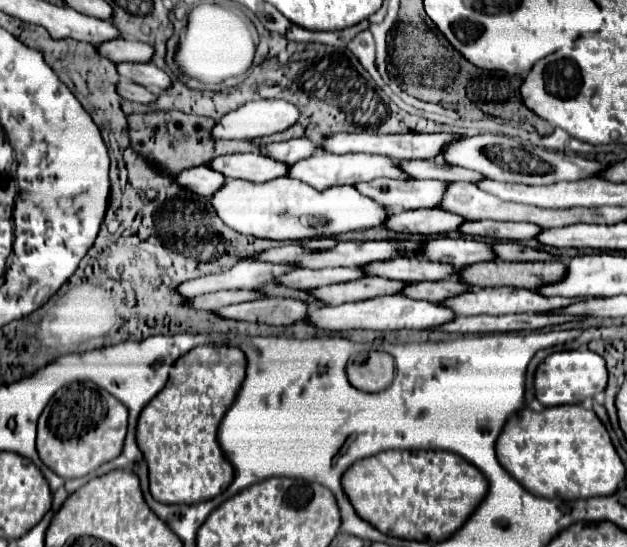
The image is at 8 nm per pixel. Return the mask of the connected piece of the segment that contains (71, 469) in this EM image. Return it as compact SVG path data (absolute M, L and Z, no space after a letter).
M73 382L55 392L37 428L37 452L61 478L81 478L97 466L117 458L127 434L127 408L93 382Z

